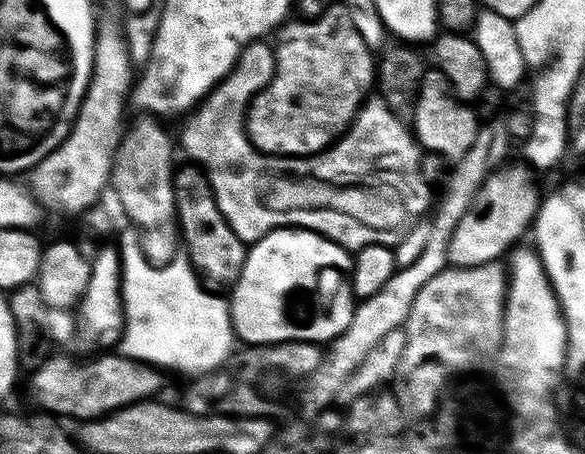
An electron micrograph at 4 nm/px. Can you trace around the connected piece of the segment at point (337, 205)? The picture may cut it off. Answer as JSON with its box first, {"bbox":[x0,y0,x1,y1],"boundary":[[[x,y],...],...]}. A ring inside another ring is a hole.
{"bbox":[179,42,429,250],"boundary":[[[254,42],[245,45],[241,50],[241,57],[237,59],[237,64],[228,76],[197,105],[196,109],[190,111],[184,117],[185,125],[181,128],[181,144],[179,140],[179,148],[190,156],[194,165],[200,166],[205,175],[209,177],[209,184],[213,188],[215,194],[215,202],[219,206],[219,210],[223,214],[223,218],[227,218],[229,225],[235,230],[235,234],[240,240],[252,242],[259,236],[264,236],[266,232],[270,232],[275,226],[273,220],[273,212],[277,212],[276,223],[281,226],[296,226],[298,228],[308,228],[318,232],[320,236],[331,237],[336,244],[342,244],[343,247],[350,250],[356,250],[363,244],[376,244],[382,239],[381,232],[389,232],[392,228],[404,229],[406,226],[412,225],[418,219],[417,216],[425,208],[425,199],[429,196],[429,188],[425,185],[425,172],[421,169],[421,155],[423,149],[417,142],[416,135],[407,127],[406,121],[401,120],[387,106],[387,102],[381,99],[380,95],[373,94],[366,99],[357,117],[353,119],[353,123],[349,125],[344,136],[340,137],[336,142],[324,148],[322,152],[314,152],[311,156],[270,156],[267,152],[260,152],[249,140],[249,134],[245,131],[245,113],[249,111],[249,103],[253,100],[258,92],[263,91],[271,82],[273,71],[275,70],[275,62],[277,57],[274,49],[265,45],[265,42]],[[329,208],[333,212],[337,212],[333,216],[333,228],[329,225]]]}

